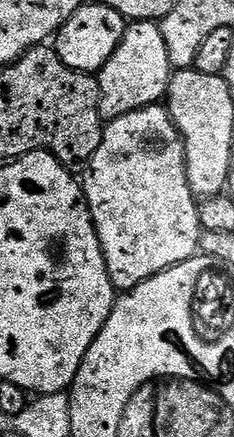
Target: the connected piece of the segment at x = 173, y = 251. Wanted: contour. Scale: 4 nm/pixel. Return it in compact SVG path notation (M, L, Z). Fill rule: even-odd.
M163 103L151 104L142 110L134 110L130 114L122 114L122 118L114 118L107 121L102 142L98 146L96 153L92 155L92 159L88 161L86 171L88 173L82 176L84 201L88 204L88 212L92 216L92 221L96 227L100 249L106 258L106 270L110 274L110 282L121 293L129 292L134 286L154 278L158 273L166 271L167 268L173 268L182 262L186 262L200 252L202 229L200 227L200 219L198 218L198 200L197 197L192 195L190 182L186 174L184 140L180 136L178 129L174 126L172 116L168 113L168 109Z

